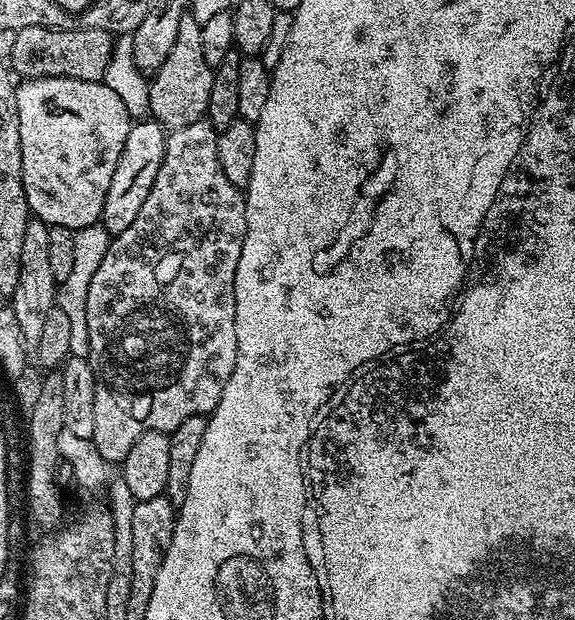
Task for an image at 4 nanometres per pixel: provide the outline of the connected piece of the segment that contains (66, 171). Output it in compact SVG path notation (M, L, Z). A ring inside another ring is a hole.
M51 76L50 78L38 78L37 80L24 80L17 87L16 101L18 102L18 122L20 123L20 141L22 142L22 182L26 190L29 213L43 224L66 226L73 230L97 223L102 214L102 206L106 202L106 190L110 190L110 178L114 178L114 166L118 166L122 146L126 146L126 134L132 129L134 123L133 117L129 116L121 98L118 98L118 94L110 86L99 80L79 80L78 78Z

